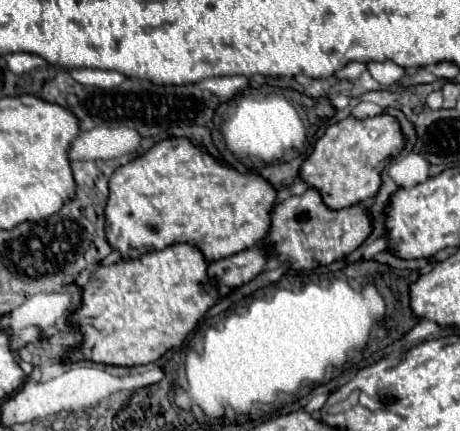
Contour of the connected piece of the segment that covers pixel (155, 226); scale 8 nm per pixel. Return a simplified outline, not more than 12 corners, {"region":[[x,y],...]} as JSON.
{"region":[[188,137],[114,171],[106,237],[208,261],[270,233],[278,191]]}

